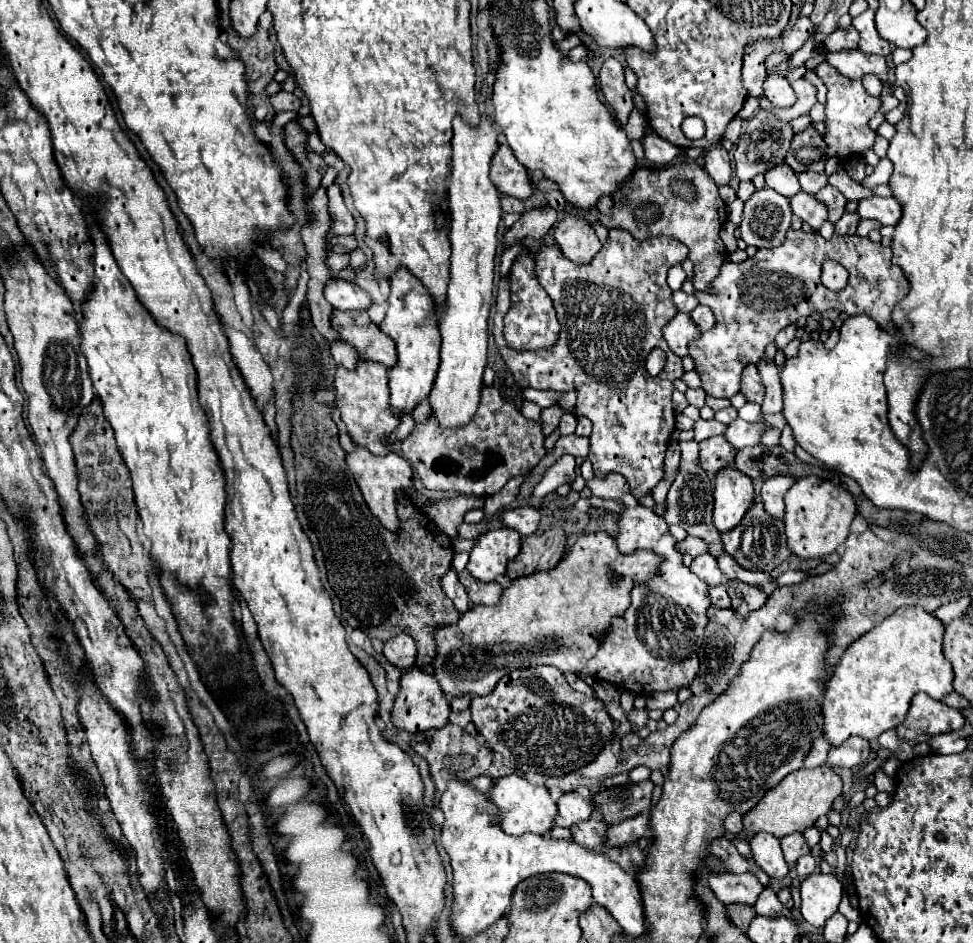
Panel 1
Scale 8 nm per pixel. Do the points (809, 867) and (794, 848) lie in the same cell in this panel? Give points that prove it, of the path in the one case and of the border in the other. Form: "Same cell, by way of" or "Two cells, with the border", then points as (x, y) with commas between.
Two cells, with the border (792, 869), (794, 865), (797, 863), (797, 860), (801, 856), (811, 853)

